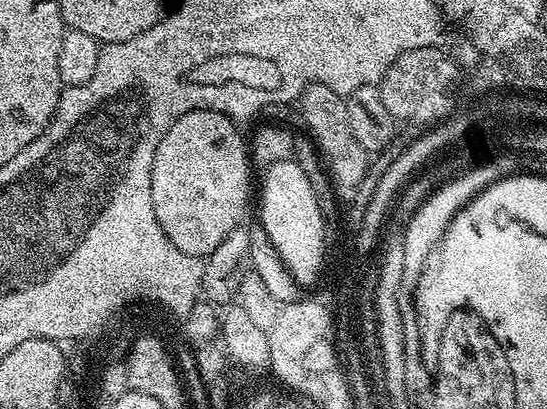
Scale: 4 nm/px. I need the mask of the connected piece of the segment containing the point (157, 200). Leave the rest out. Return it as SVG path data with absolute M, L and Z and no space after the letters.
M192 110L179 120L175 120L175 124L171 124L171 128L163 136L163 140L159 140L159 148L155 148L155 160L151 164L151 204L155 208L155 220L159 220L159 228L163 228L167 240L171 240L171 244L175 244L175 248L179 248L179 252L187 252L191 256L204 259L211 252L215 252L215 248L219 248L219 244L223 244L223 240L227 240L227 236L232 230L238 229L242 225L241 217L244 216L245 209L249 206L251 157L246 139L241 139L237 126L238 123L234 119L214 110Z

